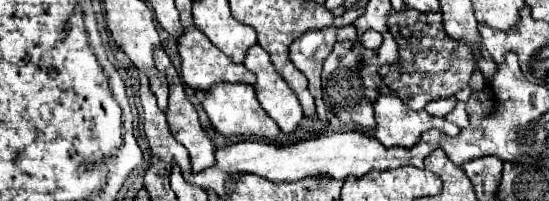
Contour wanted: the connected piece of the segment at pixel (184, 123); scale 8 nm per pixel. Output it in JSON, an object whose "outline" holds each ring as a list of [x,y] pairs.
{"outline":[[[163,50],[157,52],[157,58],[155,58],[155,66],[157,70],[161,70],[165,76],[167,76],[167,82],[169,82],[169,110],[167,110],[167,124],[175,136],[177,142],[181,142],[187,150],[189,150],[189,158],[191,158],[191,168],[193,172],[201,172],[209,166],[215,164],[215,148],[211,144],[211,140],[207,138],[207,134],[203,132],[201,124],[199,124],[199,118],[197,118],[197,112],[195,112],[195,106],[189,102],[187,94],[185,94],[185,86],[177,74],[177,70],[173,68],[171,60],[167,58],[167,54]]]}

